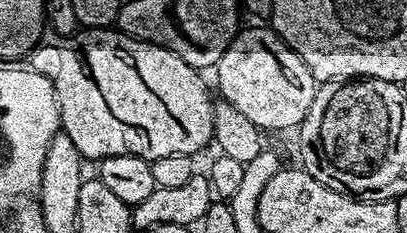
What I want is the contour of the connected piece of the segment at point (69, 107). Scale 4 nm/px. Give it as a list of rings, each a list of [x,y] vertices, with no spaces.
[[[79,30],[74,34],[55,38],[52,44],[43,42],[36,47],[29,57],[29,67],[32,72],[39,72],[51,79],[51,85],[55,87],[55,97],[59,103],[59,122],[61,131],[69,138],[73,138],[73,146],[77,146],[84,161],[98,162],[110,156],[140,156],[142,160],[153,161],[157,158],[165,158],[165,154],[181,154],[182,156],[194,157],[208,143],[212,143],[215,131],[213,130],[213,114],[215,104],[207,93],[207,84],[203,81],[204,73],[200,69],[189,66],[185,58],[173,54],[173,50],[164,48],[162,44],[153,44],[146,40],[137,40],[133,36],[126,36],[118,30]]]

